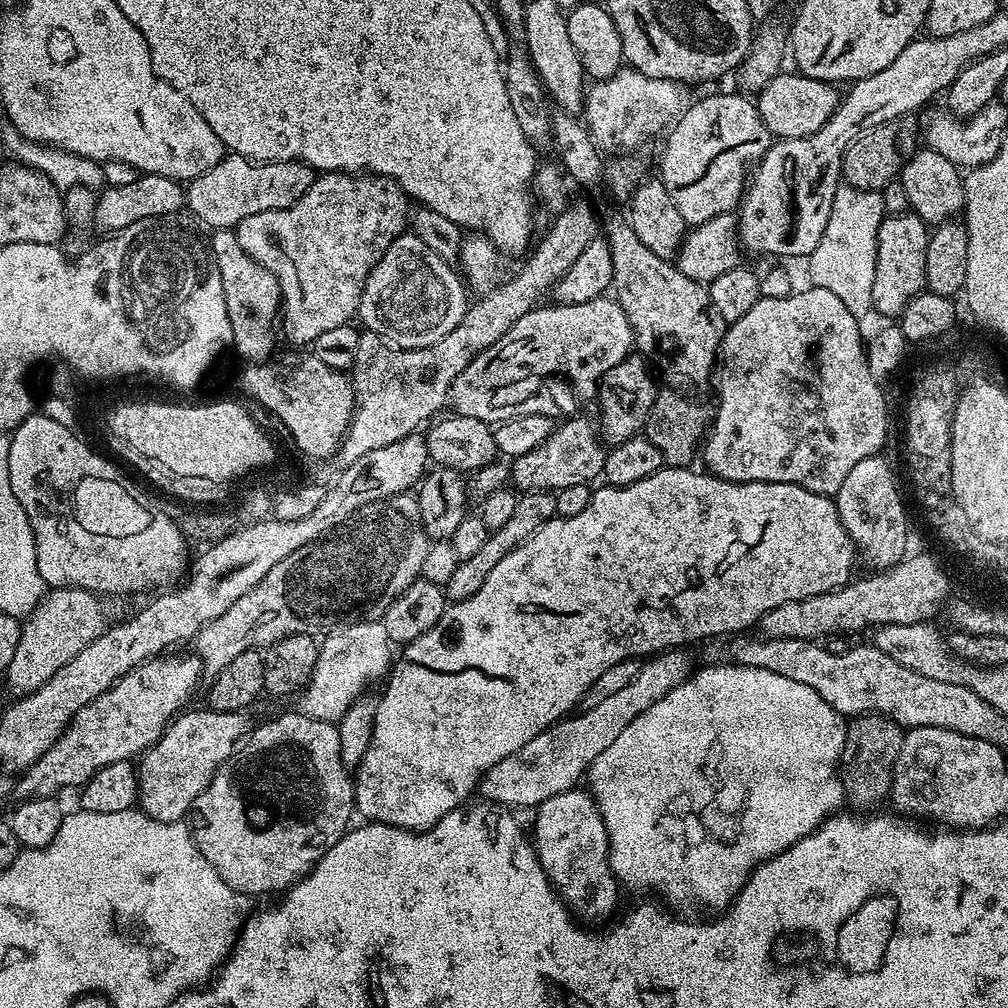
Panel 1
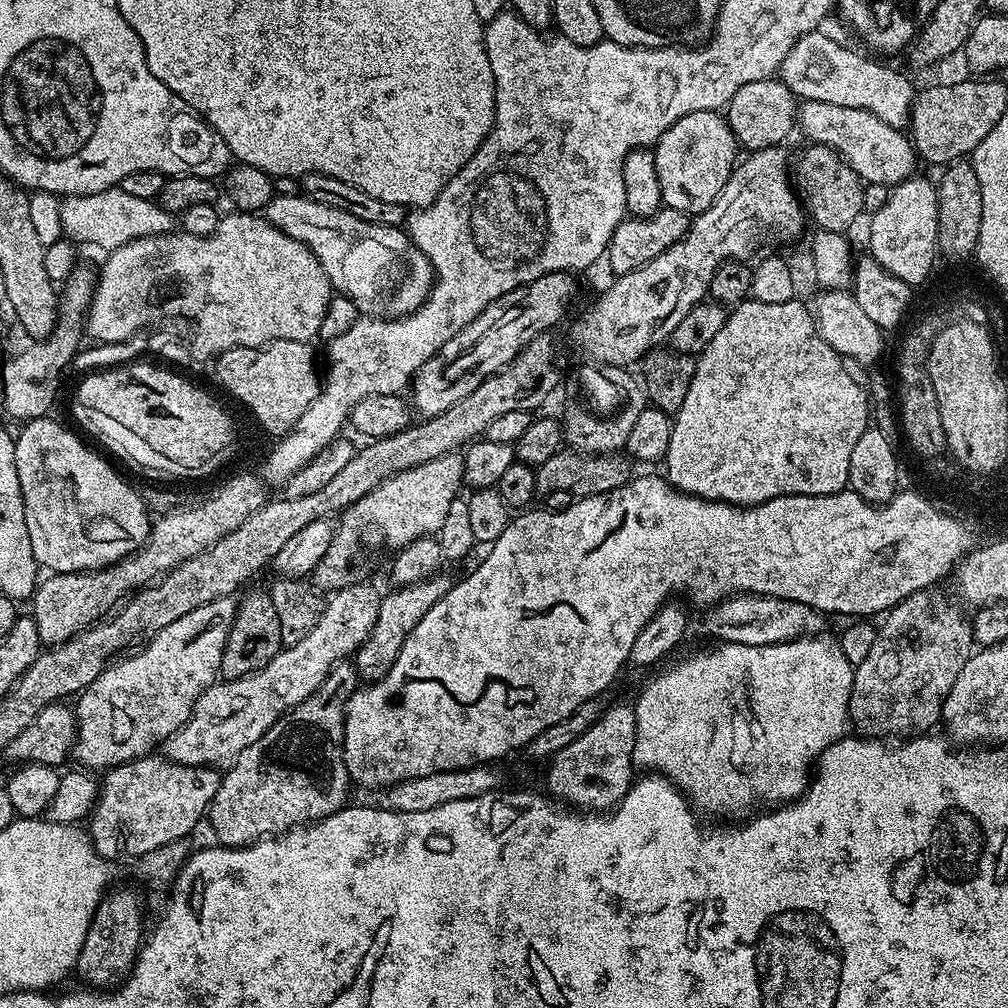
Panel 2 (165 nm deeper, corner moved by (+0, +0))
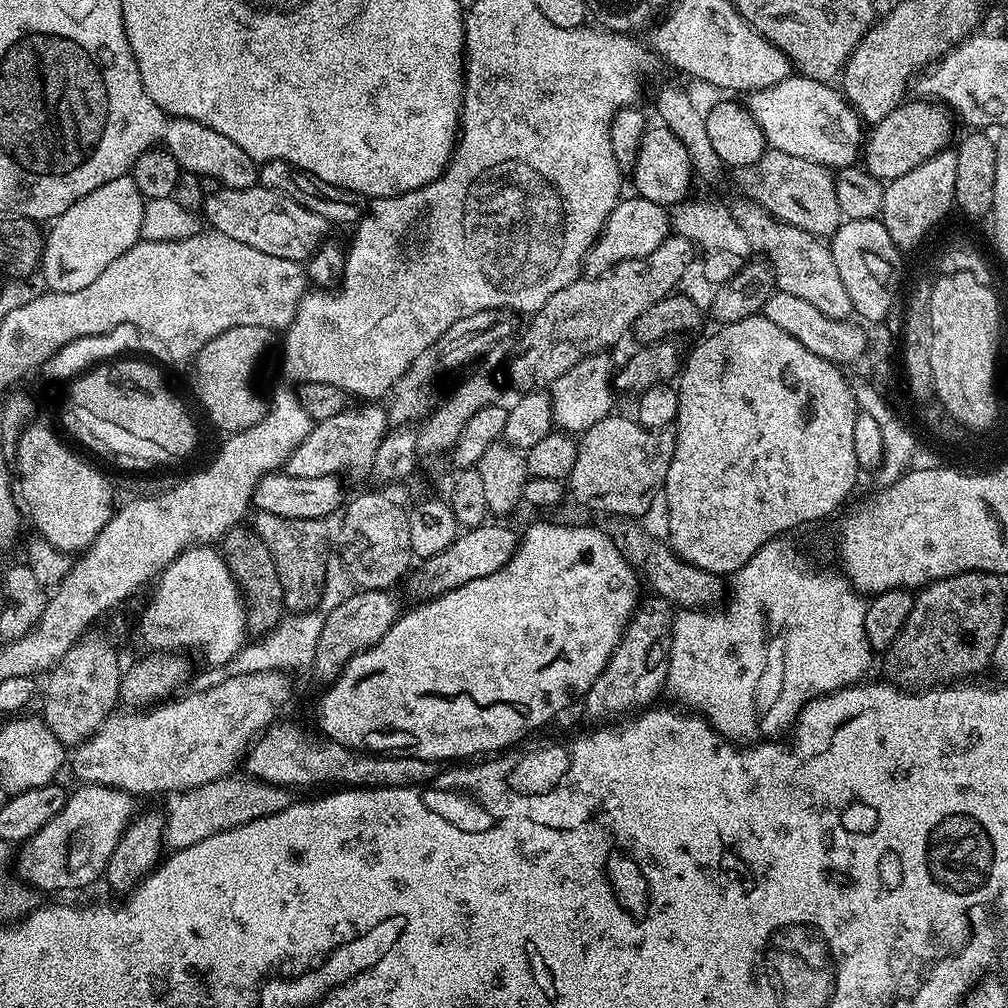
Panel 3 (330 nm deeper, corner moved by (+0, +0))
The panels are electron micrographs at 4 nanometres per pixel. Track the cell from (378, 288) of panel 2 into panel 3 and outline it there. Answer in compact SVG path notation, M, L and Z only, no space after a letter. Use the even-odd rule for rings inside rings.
M221 186L216 194L205 196L202 216L211 231L226 234L226 238L234 238L234 242L254 246L254 250L262 250L262 254L274 254L274 258L286 258L297 262L307 261L316 245L325 239L329 235L328 231L330 231L330 225L326 218L306 210L306 206L298 206L298 202L294 202L289 196L284 196L281 192L261 186L255 188L226 188Z

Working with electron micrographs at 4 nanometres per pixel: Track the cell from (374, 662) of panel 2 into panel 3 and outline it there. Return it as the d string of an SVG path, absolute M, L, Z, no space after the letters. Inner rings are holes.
M485 522L476 528L469 528L461 531L457 535L454 542L450 542L450 546L446 546L446 550L441 552L433 552L420 565L411 569L410 575L407 577L408 592L413 596L413 601L423 602L432 599L434 596L440 596L444 592L454 590L458 586L462 586L466 582L474 582L474 578L486 578L490 574L494 574L498 570L507 566L510 558L516 553L516 545L518 543L518 532L506 525L500 524L504 522Z

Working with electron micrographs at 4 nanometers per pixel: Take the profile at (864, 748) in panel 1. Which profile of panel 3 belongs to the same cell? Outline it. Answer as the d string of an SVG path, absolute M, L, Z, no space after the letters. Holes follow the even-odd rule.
M969 570L925 583L915 593L912 606L897 630L896 637L883 649L884 668L893 676L889 677L896 682L908 682L904 680L924 680L927 676L941 676L941 681L948 682L953 678L965 677L962 675L966 672L989 667L993 647L1000 637L1000 631L1006 627L1004 584L999 579L1003 580L992 570Z

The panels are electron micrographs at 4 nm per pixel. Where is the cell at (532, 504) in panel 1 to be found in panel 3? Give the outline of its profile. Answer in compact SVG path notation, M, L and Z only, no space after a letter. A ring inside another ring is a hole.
M613 414L602 418L602 422L594 422L594 426L590 426L585 432L579 433L576 440L576 457L572 463L572 469L569 471L568 479L566 481L567 491L570 496L573 496L580 504L585 504L588 508L593 508L596 512L609 512L607 515L612 518L640 518L644 511L652 504L652 499L657 499L658 493L664 487L664 478L666 476L666 470L668 469L670 458L672 457L672 446L674 443L674 436L671 431L668 430L653 430L651 428L642 428L636 423L635 419L629 418L628 420L624 416L619 414Z

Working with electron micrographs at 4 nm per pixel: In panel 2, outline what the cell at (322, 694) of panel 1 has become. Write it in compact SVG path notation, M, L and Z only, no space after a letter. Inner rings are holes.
M369 582L351 584L335 589L325 599L322 618L318 618L318 626L302 638L302 642L290 644L281 648L280 653L271 660L262 670L258 670L249 676L243 676L237 680L221 679L203 692L190 714L190 718L184 723L179 732L175 732L170 739L163 741L162 752L169 760L175 764L185 764L186 766L205 766L217 770L223 769L246 750L246 746L254 746L274 722L278 722L281 716L289 708L296 708L305 700L313 696L322 686L322 682L330 674L330 670L335 664L347 661L355 653L360 644L374 630L374 622L378 619L378 606L382 595L381 589L376 589Z

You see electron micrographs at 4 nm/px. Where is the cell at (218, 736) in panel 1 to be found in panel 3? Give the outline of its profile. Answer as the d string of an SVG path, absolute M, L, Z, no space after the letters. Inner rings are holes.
M81 783L76 787L80 788L67 793L62 810L58 810L54 818L50 818L40 830L19 845L20 853L17 856L15 853L14 872L17 872L15 875L29 889L41 888L44 892L64 892L67 888L84 888L87 884L94 883L99 876L101 879L105 875L108 859L118 838L133 818L133 793L123 792L120 788L111 788L105 784Z

